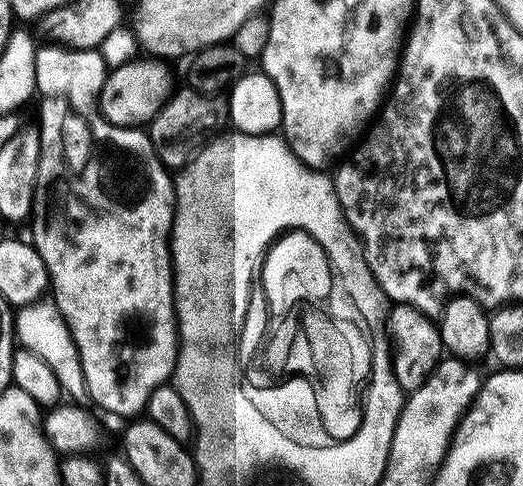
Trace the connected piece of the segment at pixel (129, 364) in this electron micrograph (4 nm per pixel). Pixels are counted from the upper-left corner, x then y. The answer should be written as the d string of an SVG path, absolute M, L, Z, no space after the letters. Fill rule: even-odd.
M48 46L36 48L36 90L39 101L39 121L37 120L37 128L39 131L39 142L41 143L41 155L39 156L39 166L37 167L37 179L35 180L35 203L33 212L29 218L29 226L31 225L31 237L33 247L39 253L39 259L42 268L47 274L50 292L53 294L55 305L61 311L61 315L65 319L65 323L69 327L69 331L73 335L73 343L79 352L81 359L81 367L85 371L85 383L87 384L86 396L92 397L101 408L107 413L112 413L115 417L129 417L127 419L135 419L146 410L149 403L149 395L153 395L153 391L158 385L168 384L172 380L175 371L175 360L179 357L179 331L175 319L175 283L173 280L173 266L171 264L171 224L175 218L175 183L172 174L169 172L166 165L159 161L159 156L155 154L155 148L151 142L150 136L142 128L139 127L124 127L122 125L114 125L109 123L103 117L103 113L99 109L99 92L103 90L103 81L107 78L109 68L102 59L99 51L94 49L64 49L58 46Z

